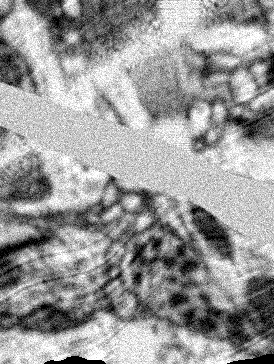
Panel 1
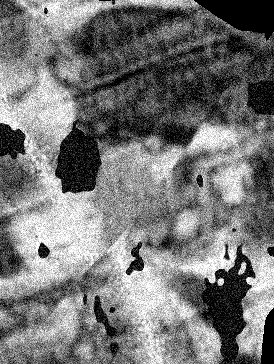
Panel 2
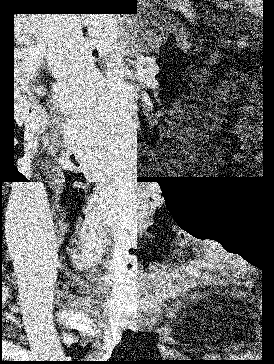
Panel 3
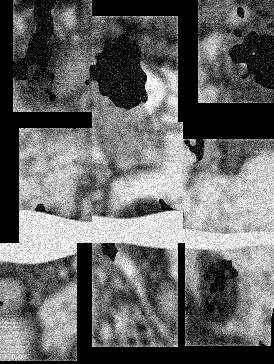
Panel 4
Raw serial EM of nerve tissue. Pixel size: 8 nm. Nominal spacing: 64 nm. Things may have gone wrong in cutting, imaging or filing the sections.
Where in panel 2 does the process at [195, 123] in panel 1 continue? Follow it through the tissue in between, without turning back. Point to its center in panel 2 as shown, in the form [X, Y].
[187, 226]

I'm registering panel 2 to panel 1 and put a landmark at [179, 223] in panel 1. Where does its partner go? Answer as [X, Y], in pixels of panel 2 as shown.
[163, 301]

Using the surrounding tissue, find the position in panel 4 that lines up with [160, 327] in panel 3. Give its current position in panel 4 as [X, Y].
[75, 104]

